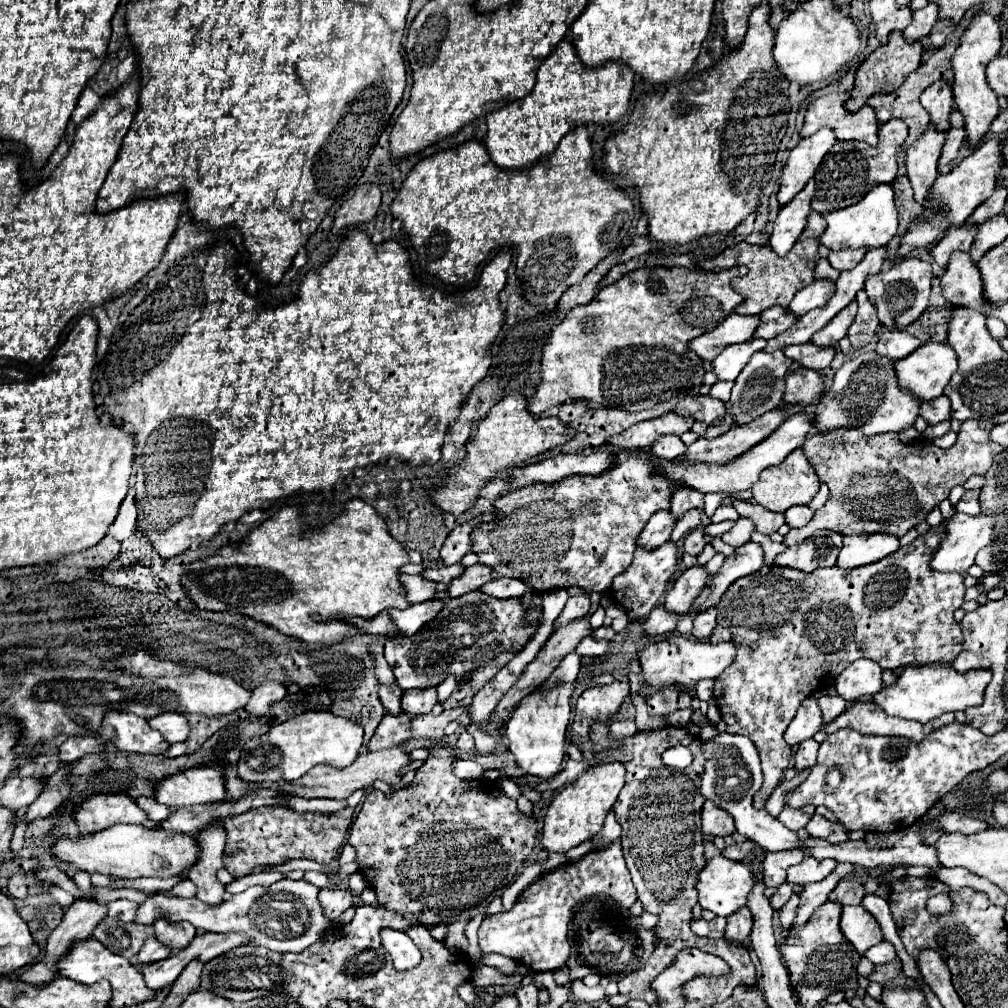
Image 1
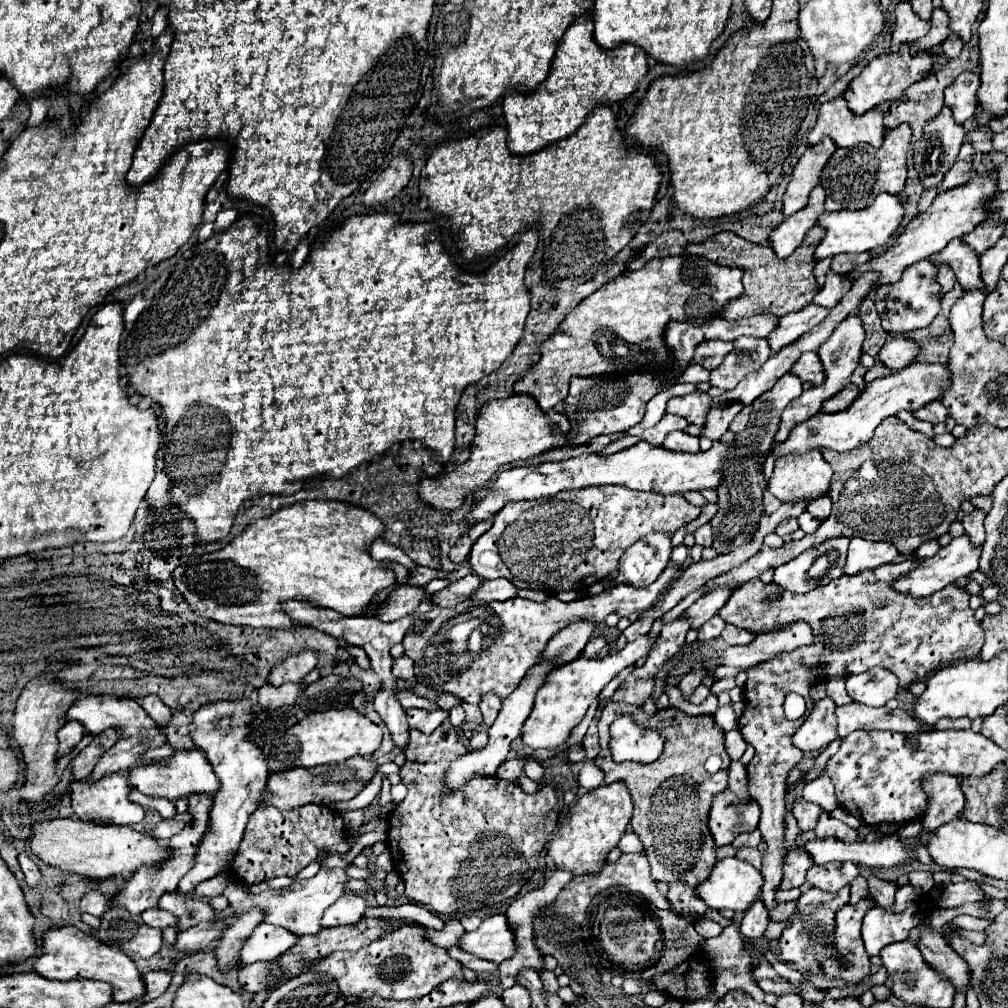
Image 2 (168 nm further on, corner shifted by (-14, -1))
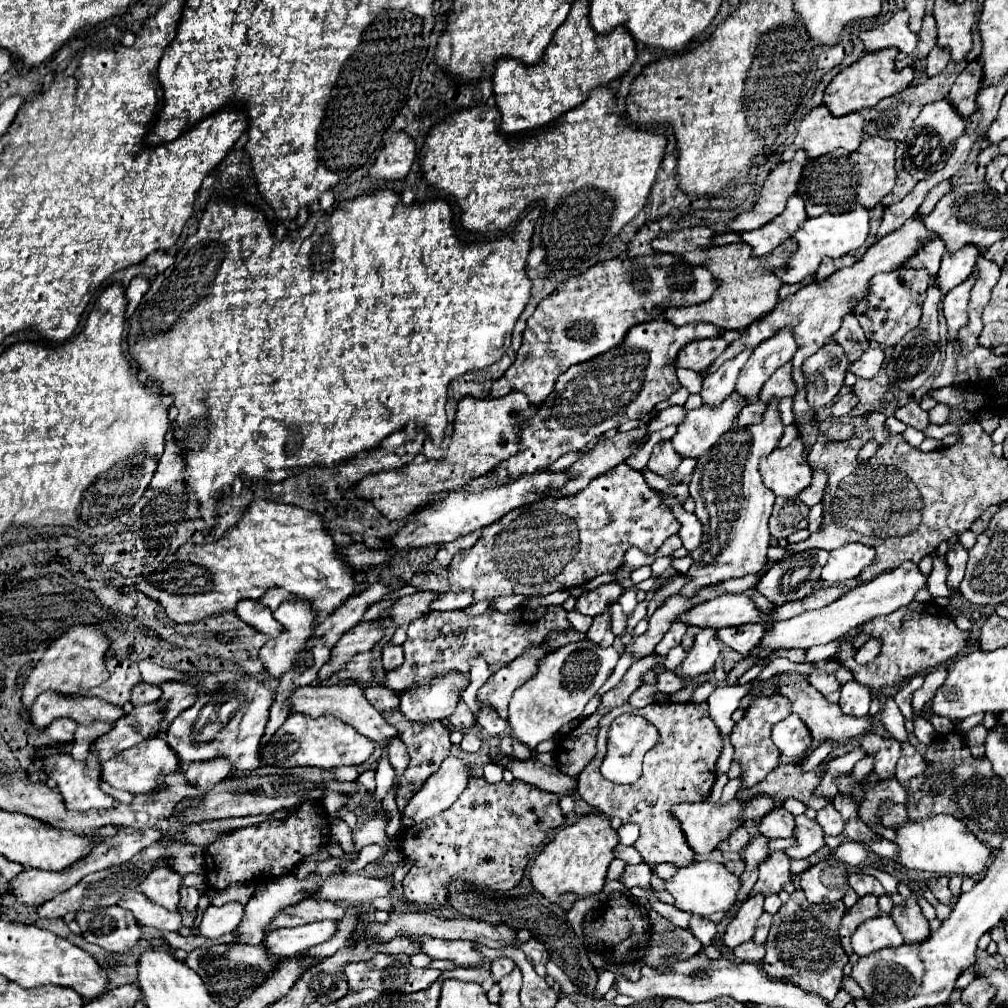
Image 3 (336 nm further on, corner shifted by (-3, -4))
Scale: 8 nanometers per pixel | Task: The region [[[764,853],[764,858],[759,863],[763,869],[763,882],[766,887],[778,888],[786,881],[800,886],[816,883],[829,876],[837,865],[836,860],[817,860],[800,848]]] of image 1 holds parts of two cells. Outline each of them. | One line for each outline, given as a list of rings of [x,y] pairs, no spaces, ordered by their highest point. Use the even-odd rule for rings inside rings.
[[[792,848],[781,851],[765,851],[764,858],[759,862],[763,869],[763,882],[767,887],[778,888],[787,881],[787,870],[792,865],[800,864],[807,856],[803,849]]]
[[[805,856],[800,864],[792,865],[787,870],[787,882],[799,884],[816,883],[824,880],[829,876],[837,865],[836,860],[827,858],[825,860],[817,860],[813,856]]]

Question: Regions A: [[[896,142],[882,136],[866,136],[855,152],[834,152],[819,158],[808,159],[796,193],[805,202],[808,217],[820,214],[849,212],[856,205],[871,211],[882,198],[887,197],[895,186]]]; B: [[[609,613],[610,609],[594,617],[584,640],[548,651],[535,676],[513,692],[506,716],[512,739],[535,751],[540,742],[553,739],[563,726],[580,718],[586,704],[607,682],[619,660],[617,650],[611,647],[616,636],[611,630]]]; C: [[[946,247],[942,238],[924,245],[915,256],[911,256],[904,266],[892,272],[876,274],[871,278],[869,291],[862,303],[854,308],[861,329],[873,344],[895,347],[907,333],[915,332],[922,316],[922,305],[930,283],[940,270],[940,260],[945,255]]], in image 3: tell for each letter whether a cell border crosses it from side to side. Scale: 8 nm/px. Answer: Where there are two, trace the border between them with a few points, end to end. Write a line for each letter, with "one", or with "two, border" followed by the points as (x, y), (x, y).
A: one
B: two, border (585, 639), (601, 647), (610, 647)
C: two, border (904, 266), (922, 268), (931, 280)

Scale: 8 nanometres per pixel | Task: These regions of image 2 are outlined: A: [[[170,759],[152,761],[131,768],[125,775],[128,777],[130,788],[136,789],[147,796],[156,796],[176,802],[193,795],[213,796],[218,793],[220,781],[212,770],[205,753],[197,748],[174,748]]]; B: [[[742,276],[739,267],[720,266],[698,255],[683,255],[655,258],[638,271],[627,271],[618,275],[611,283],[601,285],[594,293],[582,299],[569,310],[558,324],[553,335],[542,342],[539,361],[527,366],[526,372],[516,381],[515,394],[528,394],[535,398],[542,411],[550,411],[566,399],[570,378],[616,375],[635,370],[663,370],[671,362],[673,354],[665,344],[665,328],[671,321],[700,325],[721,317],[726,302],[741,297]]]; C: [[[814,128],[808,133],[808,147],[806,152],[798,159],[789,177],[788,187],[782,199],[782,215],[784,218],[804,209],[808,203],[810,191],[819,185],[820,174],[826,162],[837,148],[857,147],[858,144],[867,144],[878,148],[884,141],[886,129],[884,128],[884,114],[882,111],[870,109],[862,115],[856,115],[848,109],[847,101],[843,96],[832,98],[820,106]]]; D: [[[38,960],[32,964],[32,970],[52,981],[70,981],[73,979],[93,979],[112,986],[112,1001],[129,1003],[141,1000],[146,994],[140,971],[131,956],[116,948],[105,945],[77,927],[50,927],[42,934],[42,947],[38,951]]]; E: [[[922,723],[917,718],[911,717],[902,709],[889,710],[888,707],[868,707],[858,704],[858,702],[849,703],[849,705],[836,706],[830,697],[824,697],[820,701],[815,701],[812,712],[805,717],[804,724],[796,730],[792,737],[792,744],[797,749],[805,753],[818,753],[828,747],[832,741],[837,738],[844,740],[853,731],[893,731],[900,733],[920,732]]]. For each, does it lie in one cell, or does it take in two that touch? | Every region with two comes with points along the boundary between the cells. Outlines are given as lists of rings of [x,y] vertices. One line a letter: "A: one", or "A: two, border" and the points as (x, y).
A: one
B: one
C: two, border (808, 145), (816, 144), (824, 136), (827, 136), (837, 147)
D: one
E: two, border (836, 706), (834, 714), (837, 737)

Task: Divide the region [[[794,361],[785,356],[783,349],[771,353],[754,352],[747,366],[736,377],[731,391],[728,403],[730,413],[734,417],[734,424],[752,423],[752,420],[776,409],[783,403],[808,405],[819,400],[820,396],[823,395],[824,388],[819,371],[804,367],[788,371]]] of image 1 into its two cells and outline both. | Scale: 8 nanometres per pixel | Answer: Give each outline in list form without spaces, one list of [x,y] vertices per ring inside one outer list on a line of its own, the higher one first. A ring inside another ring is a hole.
[[[783,349],[771,353],[765,351],[754,352],[747,366],[736,377],[731,391],[731,398],[728,403],[730,413],[734,417],[734,424],[752,423],[752,420],[783,404],[785,376],[794,361],[785,356]]]
[[[806,369],[790,370],[785,376],[783,403],[808,405],[823,395],[823,382],[819,371]]]

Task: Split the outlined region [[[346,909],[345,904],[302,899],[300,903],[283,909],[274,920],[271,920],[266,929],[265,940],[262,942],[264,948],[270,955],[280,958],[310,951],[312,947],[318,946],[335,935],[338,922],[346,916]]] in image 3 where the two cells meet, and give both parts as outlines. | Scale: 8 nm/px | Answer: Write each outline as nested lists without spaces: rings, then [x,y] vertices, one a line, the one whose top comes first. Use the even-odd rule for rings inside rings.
[[[302,899],[302,901],[293,906],[288,906],[279,912],[268,924],[266,933],[276,928],[295,928],[313,924],[323,920],[331,922],[340,922],[346,916],[347,906],[330,901],[317,901],[312,899]]]
[[[323,920],[295,928],[276,928],[266,933],[262,943],[267,953],[272,956],[295,956],[329,940],[335,935],[337,927],[337,922]]]

